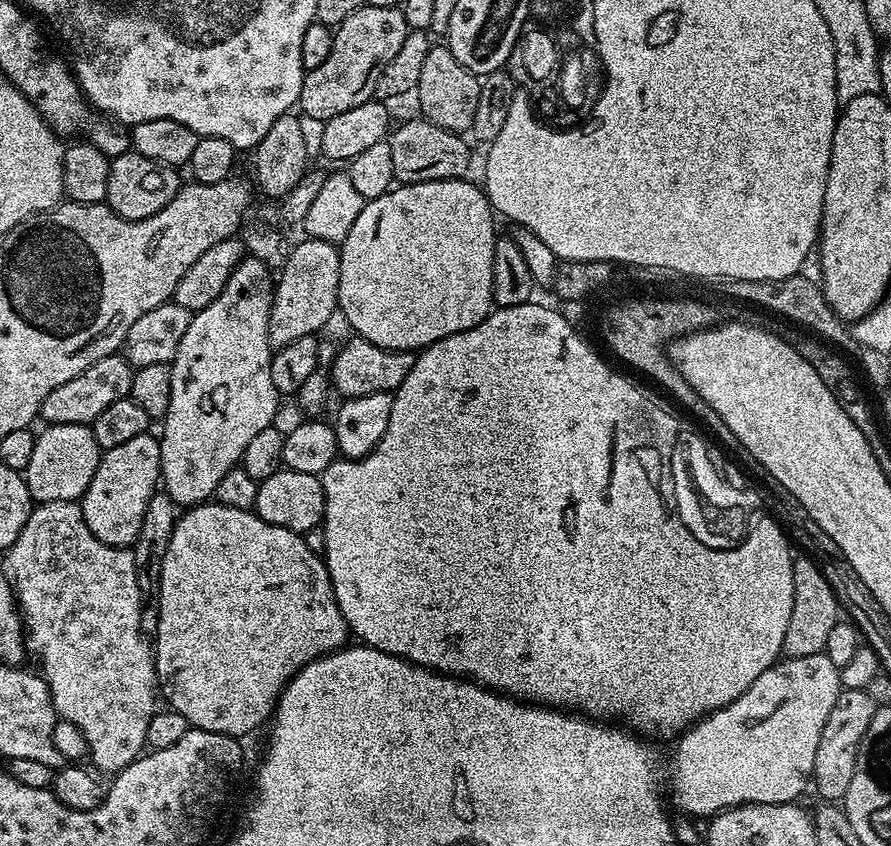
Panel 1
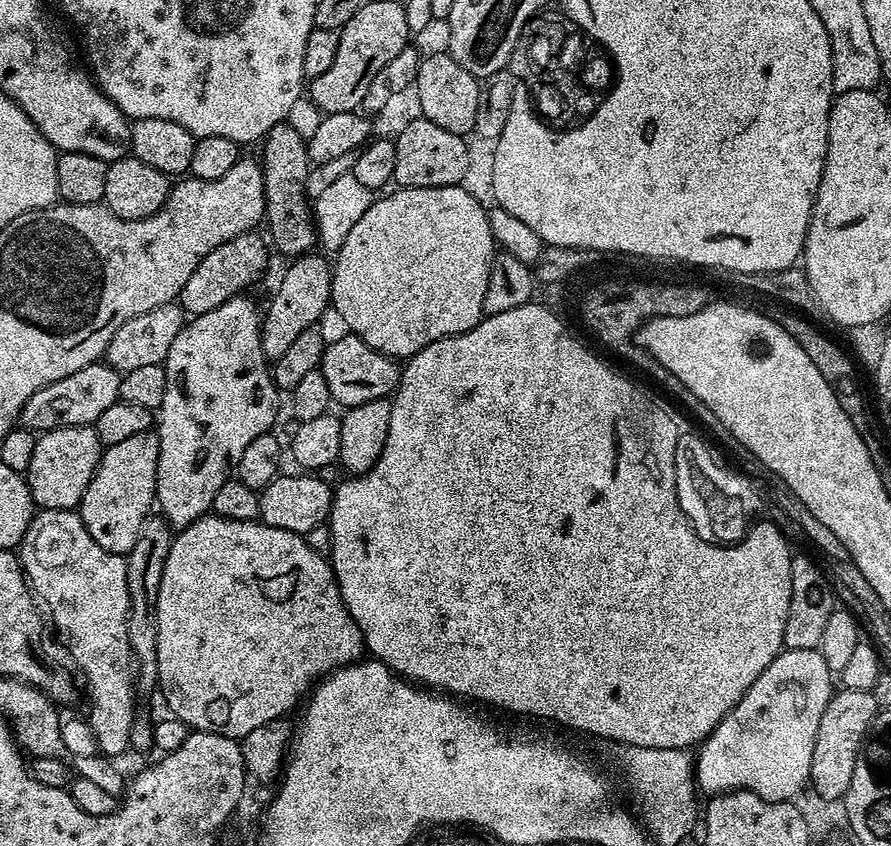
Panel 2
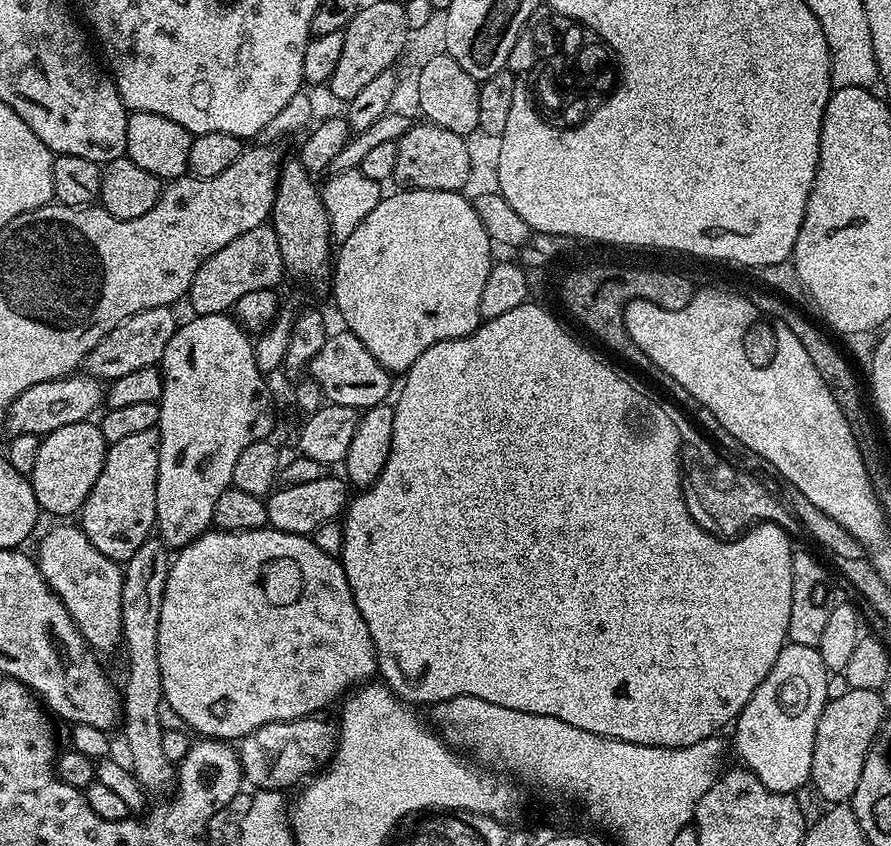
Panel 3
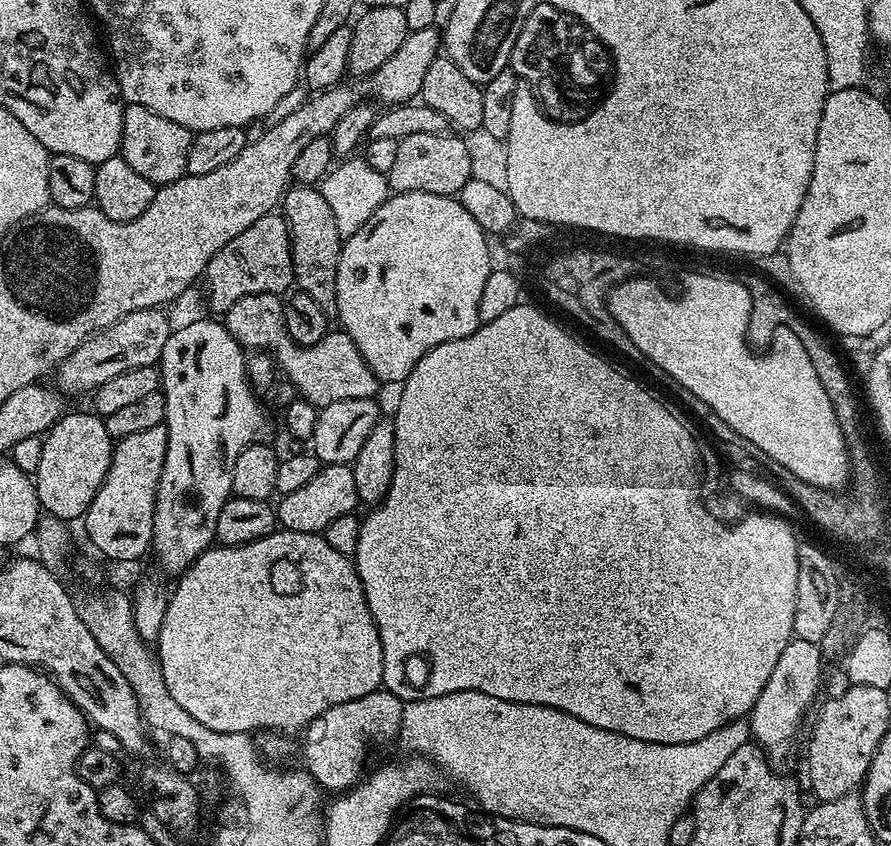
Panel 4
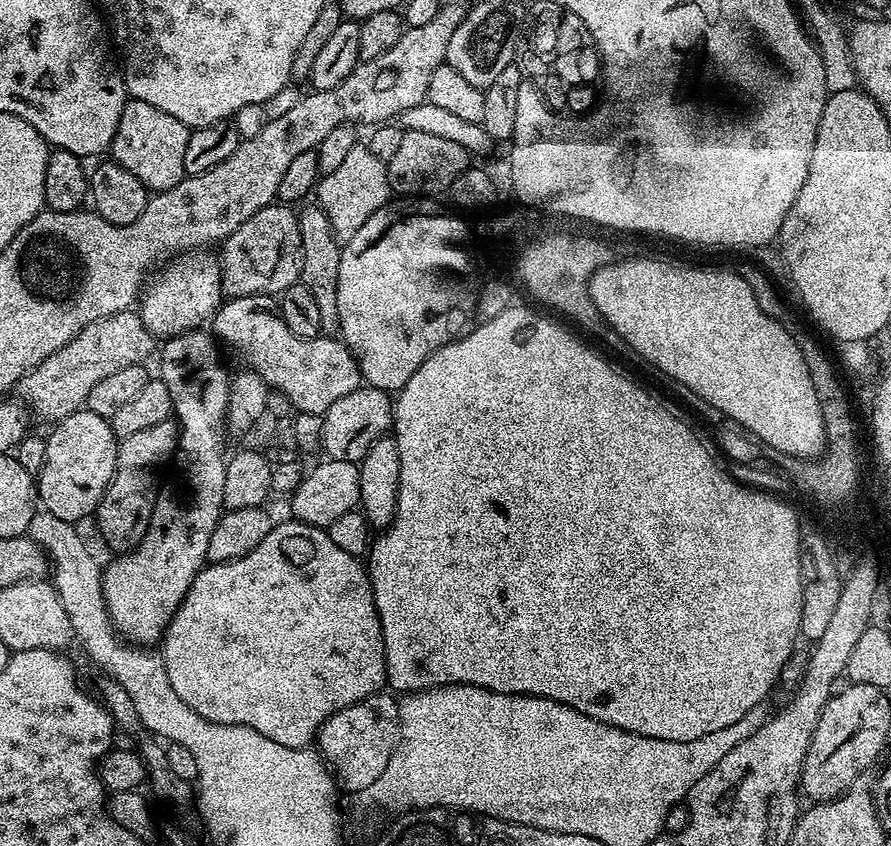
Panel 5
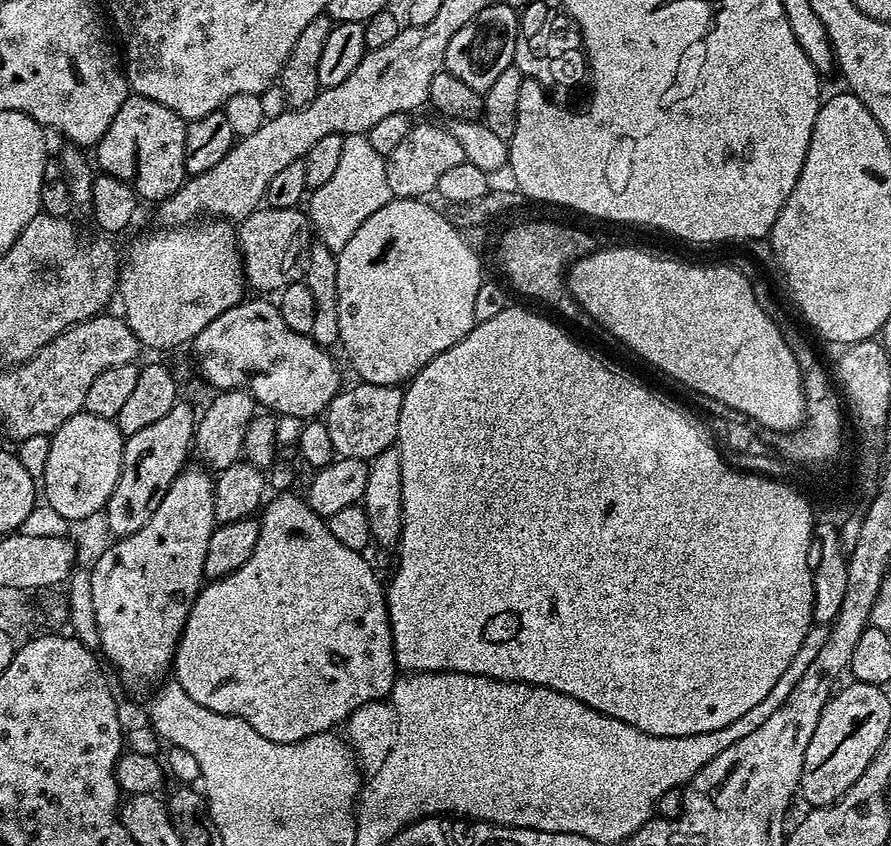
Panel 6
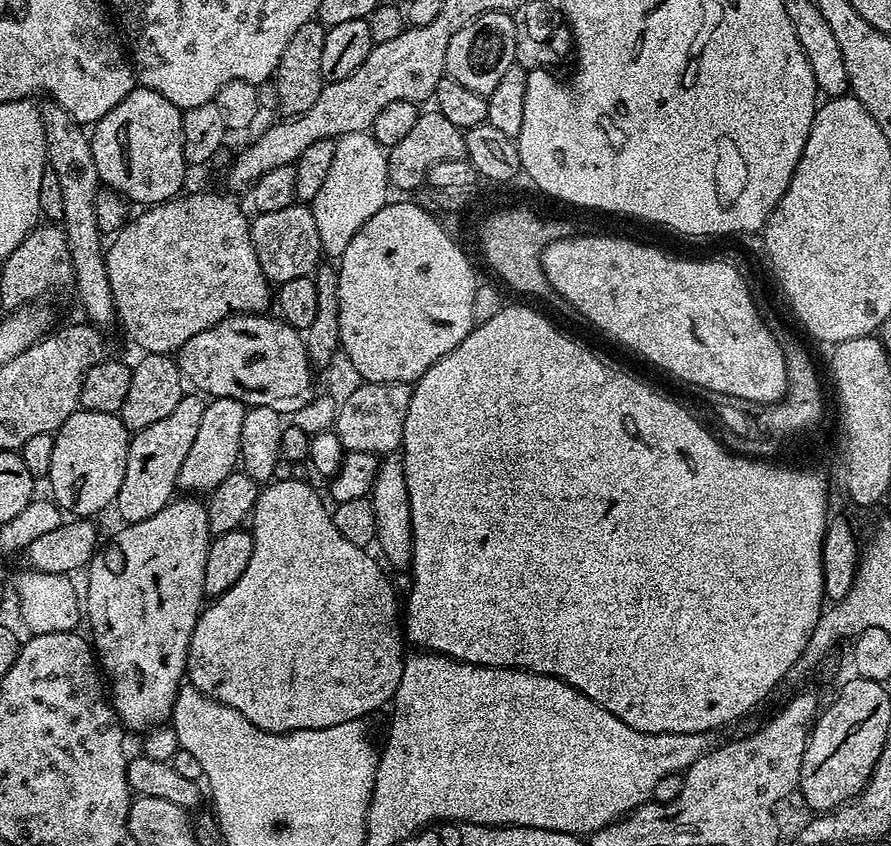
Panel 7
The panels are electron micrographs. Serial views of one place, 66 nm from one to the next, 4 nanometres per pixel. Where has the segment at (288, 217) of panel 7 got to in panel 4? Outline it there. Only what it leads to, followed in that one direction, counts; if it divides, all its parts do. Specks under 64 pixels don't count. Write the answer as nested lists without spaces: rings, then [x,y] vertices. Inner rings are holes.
[[[268,212],[254,226],[242,230],[206,266],[202,277],[202,285],[208,291],[208,304],[223,314],[234,306],[238,298],[246,298],[246,294],[262,294],[274,292],[284,294],[293,287],[292,279],[292,251],[290,250],[290,234],[283,215]]]

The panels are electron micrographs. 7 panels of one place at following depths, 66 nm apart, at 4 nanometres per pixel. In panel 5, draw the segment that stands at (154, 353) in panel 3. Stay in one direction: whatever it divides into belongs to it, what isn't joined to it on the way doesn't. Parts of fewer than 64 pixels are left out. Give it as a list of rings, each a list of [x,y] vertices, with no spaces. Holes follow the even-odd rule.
[[[129,310],[110,314],[98,322],[90,322],[90,326],[86,326],[73,340],[66,342],[62,350],[54,350],[50,358],[46,358],[38,366],[31,368],[20,379],[19,399],[27,405],[35,419],[37,416],[40,420],[52,420],[51,422],[66,420],[70,414],[81,411],[87,405],[90,390],[94,390],[94,386],[98,386],[102,378],[110,378],[110,374],[115,374],[117,370],[126,370],[126,366],[144,364],[147,356],[152,352],[152,344],[154,344],[154,338],[150,330],[146,330],[139,311]]]

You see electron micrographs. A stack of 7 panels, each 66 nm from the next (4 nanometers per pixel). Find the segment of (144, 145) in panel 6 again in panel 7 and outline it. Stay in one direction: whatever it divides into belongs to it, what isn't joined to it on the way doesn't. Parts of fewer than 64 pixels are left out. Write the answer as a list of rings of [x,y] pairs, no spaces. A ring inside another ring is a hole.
[[[139,86],[133,87],[130,94],[126,94],[126,98],[122,98],[122,102],[118,102],[118,106],[114,106],[114,110],[110,110],[110,114],[102,117],[98,123],[91,129],[90,139],[93,148],[94,164],[97,167],[98,178],[101,185],[105,188],[113,188],[115,192],[119,192],[125,200],[131,202],[133,205],[151,206],[153,204],[162,204],[166,200],[171,200],[181,195],[184,184],[184,171],[190,168],[187,160],[184,158],[184,139],[182,138],[182,118],[184,112],[179,108],[175,108],[169,100],[162,98],[162,94],[158,94],[149,88],[142,88]]]

